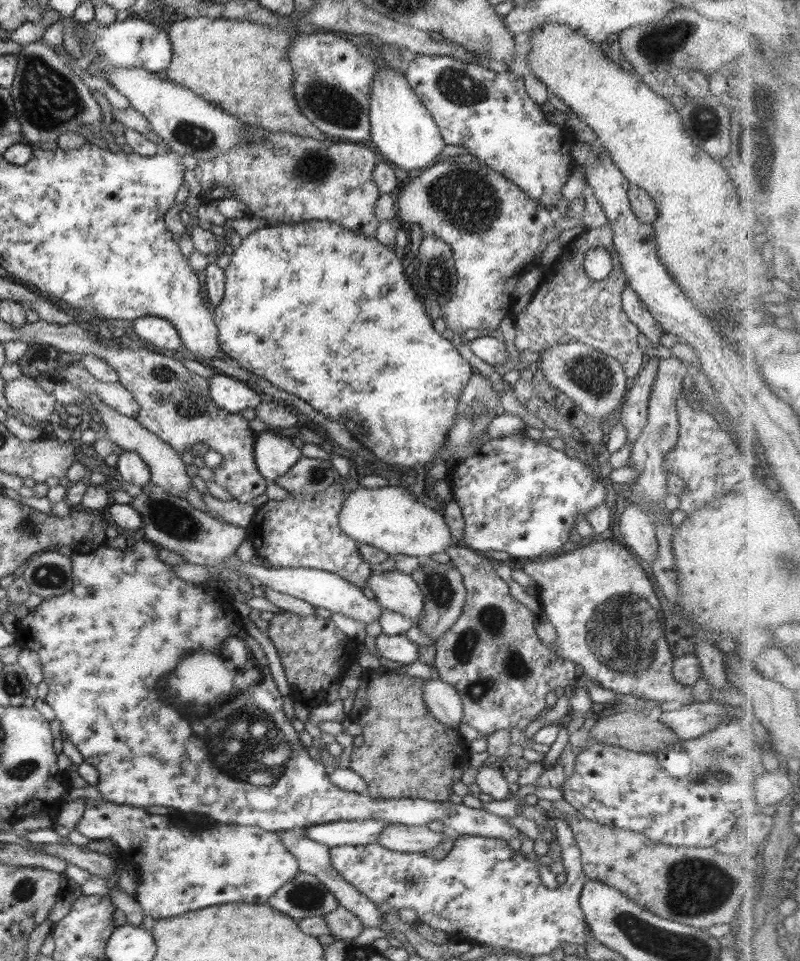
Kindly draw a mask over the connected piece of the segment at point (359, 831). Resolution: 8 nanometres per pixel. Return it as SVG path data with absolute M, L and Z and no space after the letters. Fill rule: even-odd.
M381 820L330 821L316 826L309 826L302 831L310 837L310 840L326 844L329 848L344 845L364 846L376 843L383 828L390 825L392 824L387 824L386 821L382 822Z

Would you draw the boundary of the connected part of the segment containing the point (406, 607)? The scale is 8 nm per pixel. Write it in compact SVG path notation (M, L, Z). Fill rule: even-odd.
M372 568L366 587L374 593L380 607L406 616L417 627L422 622L423 595L412 576L403 574L396 568L391 571Z

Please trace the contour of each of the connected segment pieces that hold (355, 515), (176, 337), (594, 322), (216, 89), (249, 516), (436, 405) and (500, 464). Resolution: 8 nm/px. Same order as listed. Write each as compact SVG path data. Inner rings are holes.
M406 486L357 487L347 491L339 512L339 527L357 543L370 544L390 555L429 558L454 544L444 515L424 505Z
M143 316L133 320L135 334L141 340L168 350L176 350L181 344L181 338L174 325L159 316Z
M612 227L585 228L575 241L564 245L563 254L553 265L543 268L544 277L538 288L532 293L531 301L526 309L513 316L515 318L516 348L520 351L531 350L541 352L557 344L566 344L572 341L584 343L593 349L599 350L623 366L628 380L635 381L647 357L643 355L638 343L638 334L641 330L626 316L623 311L621 294L627 284L619 255L613 244ZM604 248L608 250L613 262L613 269L604 280L592 280L584 272L584 258L588 250Z
M186 17L184 20L174 22L167 33L173 50L170 64L167 66L168 78L173 83L196 92L206 102L232 114L246 126L326 141L326 136L300 112L294 97L293 70L289 65L287 52L296 33L298 33L296 28L279 24L271 28L249 20Z
M208 491L202 497L208 508L216 512L218 519L228 524L246 529L253 521L256 509L250 503L243 503L236 499L220 501L212 497Z
M316 220L299 223L269 225L267 227L260 228L249 236L246 236L246 238L242 240L242 244L238 246L237 250L235 250L233 254L229 256L229 259L230 264L225 269L225 293L222 302L220 302L218 306L214 306L213 312L213 317L219 330L218 338L220 341L221 350L225 354L228 354L231 359L236 360L239 366L246 368L246 370L256 374L256 376L261 376L276 389L289 392L290 394L305 400L308 402L308 404L310 404L310 406L312 406L312 408L315 408L318 412L321 412L332 420L336 420L344 424L344 426L350 431L350 434L352 434L352 436L358 440L358 442L361 442L370 452L373 452L378 459L390 463L393 466L398 464L401 470L416 469L417 471L423 471L425 468L428 468L432 464L434 454L436 454L436 452L442 448L444 443L446 443L447 434L449 433L450 427L455 421L461 392L464 391L464 388L466 388L467 384L469 383L474 368L470 366L468 361L462 358L451 340L445 339L442 337L442 333L439 333L436 331L436 329L434 329L432 325L433 321L428 316L428 313L426 313L424 300L415 291L415 282L414 278L412 277L412 271L408 265L408 262L398 258L394 250L382 245L376 238L369 238L363 236L362 234L356 234L356 232L342 228L342 226L333 222Z
M525 429L504 435L501 439L486 441L476 455L467 456L453 466L449 482L453 498L463 512L466 546L478 552L501 550L515 558L560 555L568 542L568 533L575 528L576 515L586 516L606 499L602 479L592 477L583 456L575 455L558 443L532 439Z

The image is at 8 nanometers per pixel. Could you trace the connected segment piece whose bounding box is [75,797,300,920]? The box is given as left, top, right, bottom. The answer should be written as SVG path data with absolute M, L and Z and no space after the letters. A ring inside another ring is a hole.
M92 798L85 799L85 809L80 819L80 822L76 825L75 830L78 830L80 834L84 834L86 838L92 840L110 840L119 846L119 849L124 854L123 858L126 863L134 863L137 861L138 866L135 866L138 877L136 891L133 894L138 904L141 906L143 913L146 916L152 916L155 920L180 916L181 914L200 910L200 908L206 908L207 906L216 906L230 903L248 903L248 904L267 904L268 898L284 886L284 883L296 878L299 875L298 860L294 858L293 854L284 846L281 842L281 838L277 837L276 833L268 832L268 830L261 829L257 826L240 826L218 823L214 826L206 826L206 828L200 828L203 826L200 823L195 823L194 826L188 826L186 822L178 822L178 820L172 820L170 816L160 816L160 814L150 814L146 812L144 808L138 808L134 806L115 805L111 802L104 800L95 800Z

